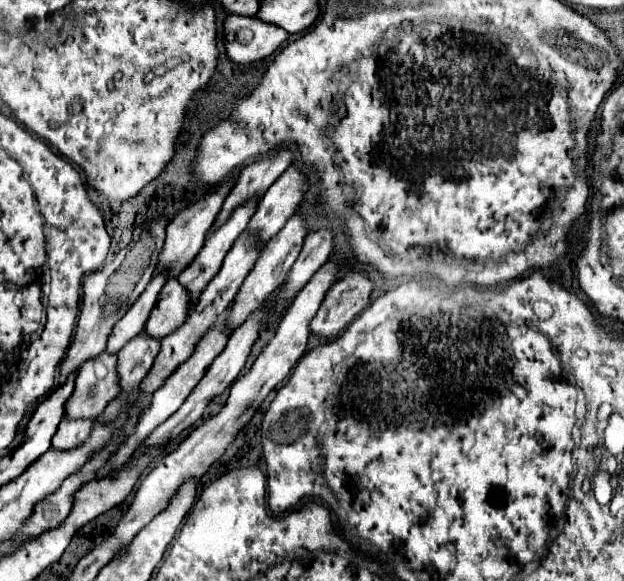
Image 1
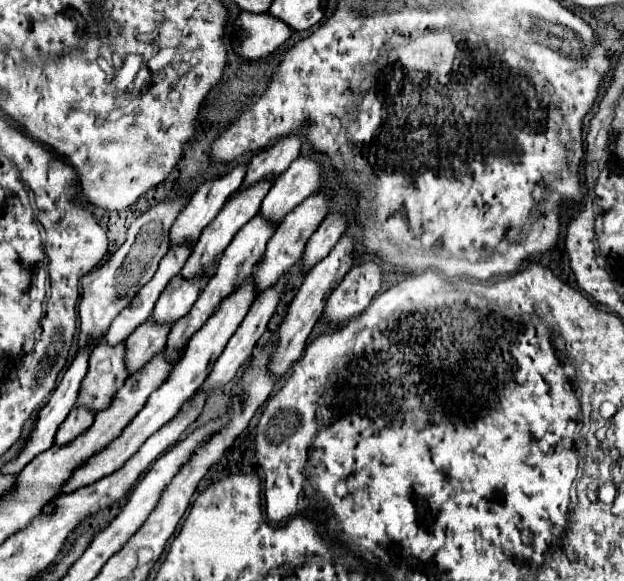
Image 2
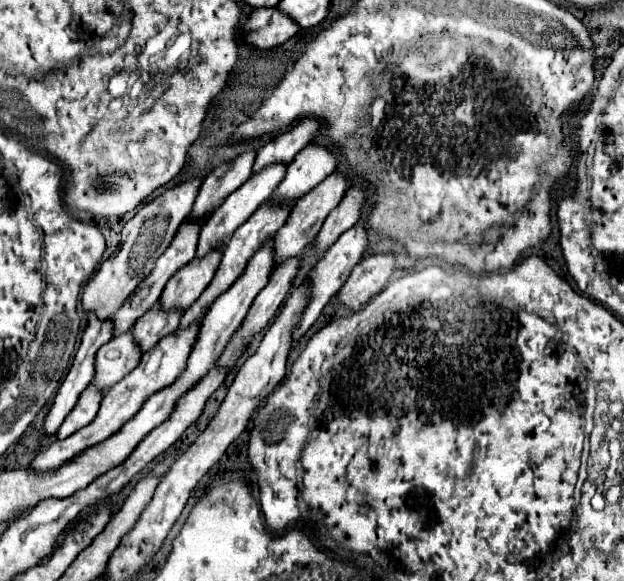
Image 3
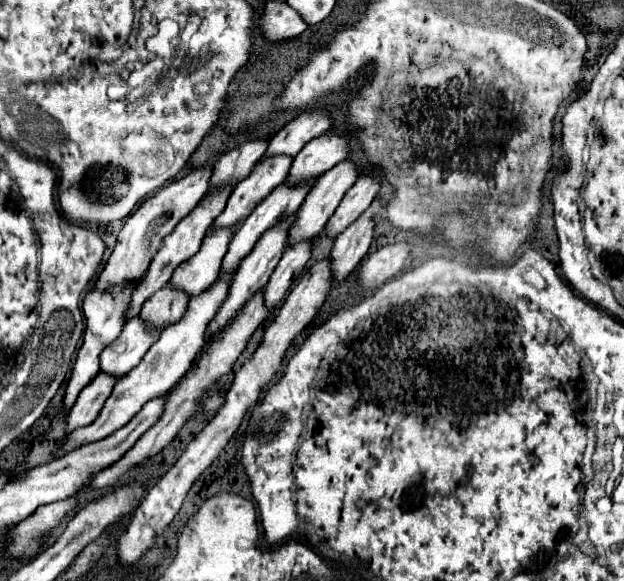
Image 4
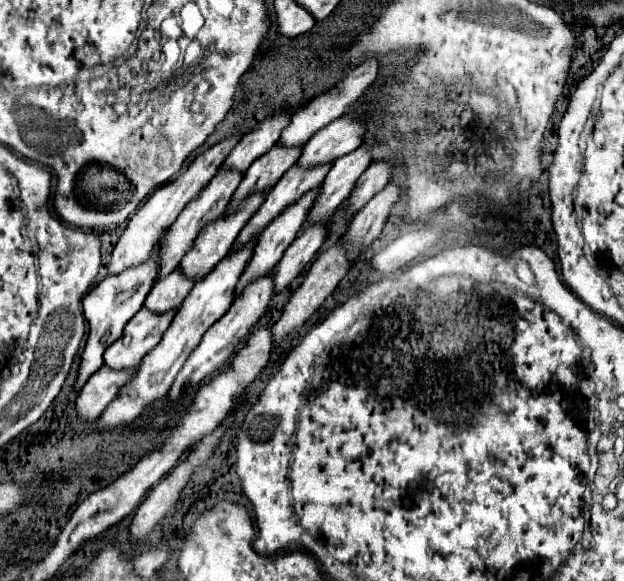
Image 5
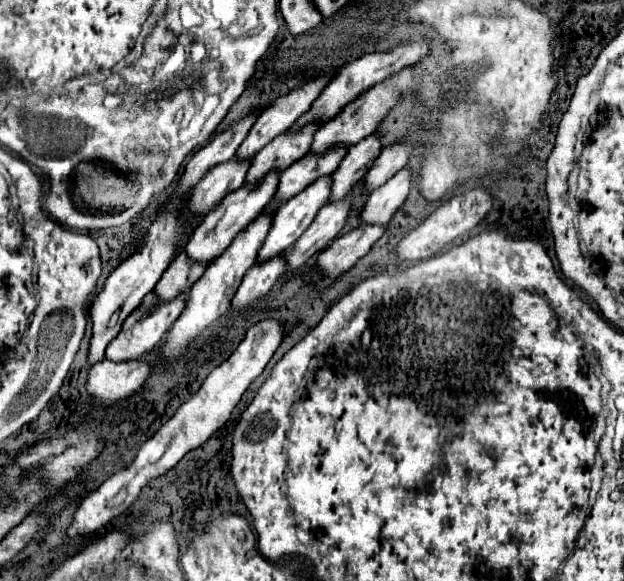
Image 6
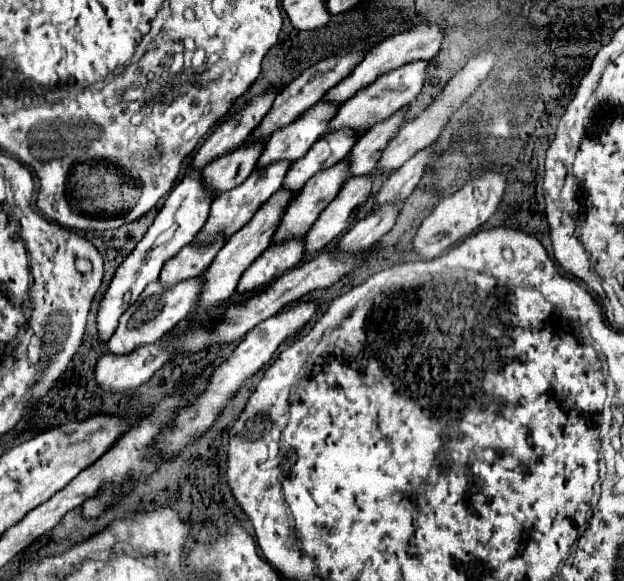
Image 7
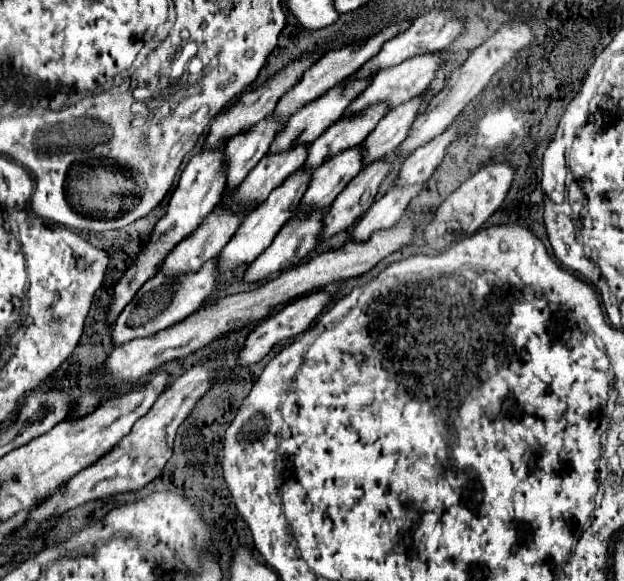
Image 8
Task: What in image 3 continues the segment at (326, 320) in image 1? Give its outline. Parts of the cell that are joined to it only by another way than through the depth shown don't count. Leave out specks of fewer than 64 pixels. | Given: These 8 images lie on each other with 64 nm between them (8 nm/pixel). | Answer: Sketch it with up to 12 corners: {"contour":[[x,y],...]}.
{"contour":[[396,254],[360,260],[338,300],[360,310],[396,268]]}

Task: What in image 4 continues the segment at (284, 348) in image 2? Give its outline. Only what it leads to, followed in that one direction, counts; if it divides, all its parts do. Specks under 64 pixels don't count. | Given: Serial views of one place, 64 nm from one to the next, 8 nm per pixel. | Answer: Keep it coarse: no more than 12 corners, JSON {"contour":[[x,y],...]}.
{"contour":[[374,198],[332,248],[334,282],[368,254],[382,198]]}

